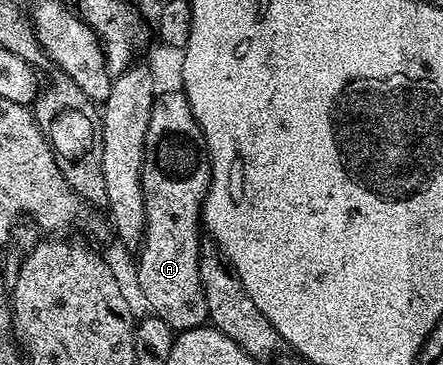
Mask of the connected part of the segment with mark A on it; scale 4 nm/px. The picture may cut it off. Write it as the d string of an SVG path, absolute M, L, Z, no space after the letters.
M182 92L160 93L155 99L153 112L149 116L149 132L145 132L141 184L143 185L147 228L145 237L137 250L139 271L136 272L135 278L139 281L139 290L143 293L148 308L151 309L148 311L154 317L165 320L165 324L169 324L176 332L192 330L208 321L205 292L199 271L201 249L199 230L201 234L203 200L211 186L211 158L207 154L207 141L203 135L203 129L197 124L189 108L187 95Z

